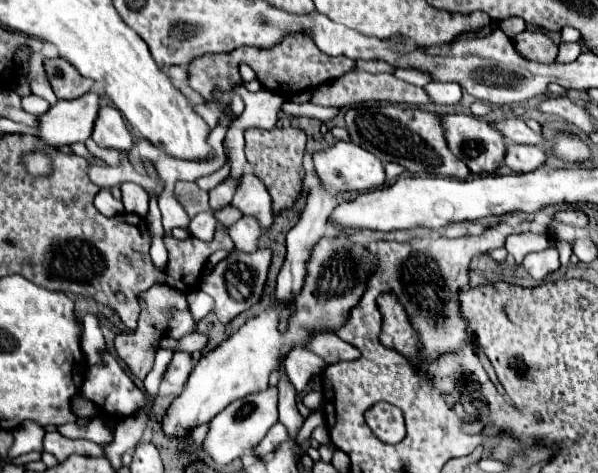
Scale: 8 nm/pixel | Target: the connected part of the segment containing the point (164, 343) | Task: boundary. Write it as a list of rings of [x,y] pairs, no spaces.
[[[194,331],[190,335],[184,335],[180,341],[178,339],[172,339],[172,337],[164,337],[160,341],[160,347],[170,347],[174,351],[188,351],[188,353],[202,351],[206,345],[208,345],[208,335],[198,333],[198,331]]]

